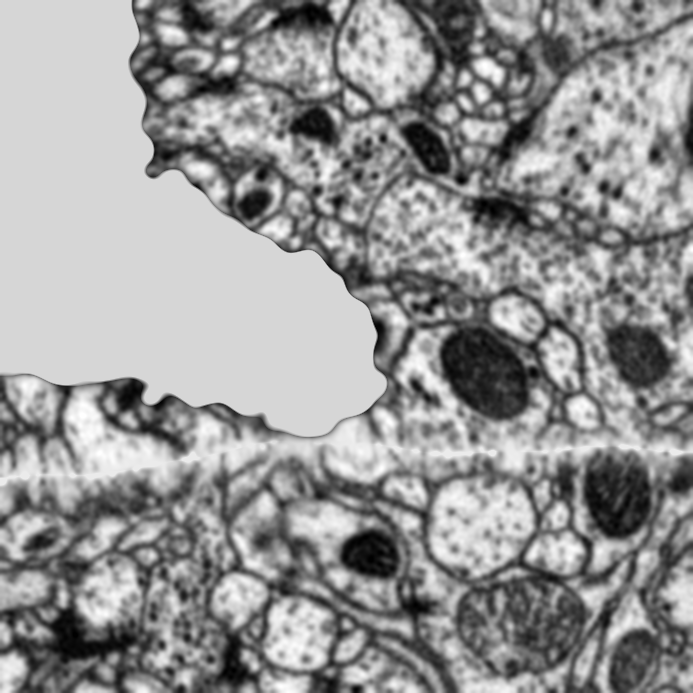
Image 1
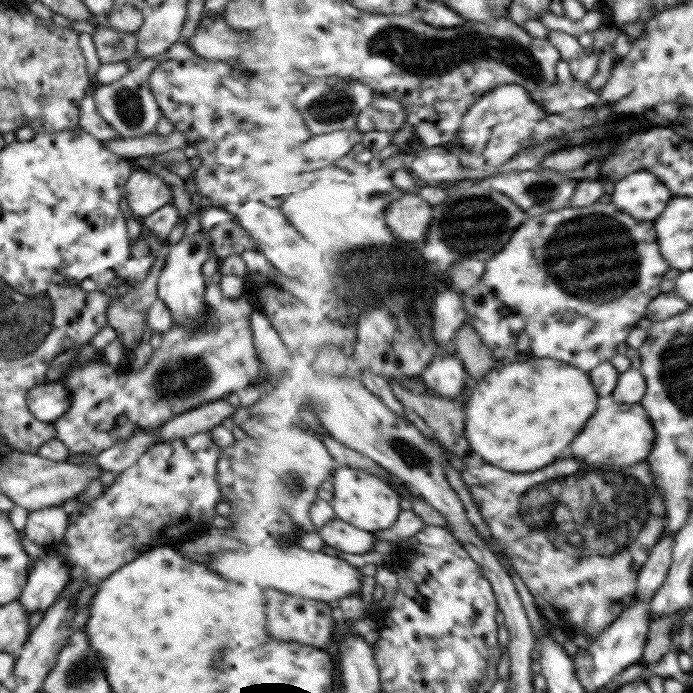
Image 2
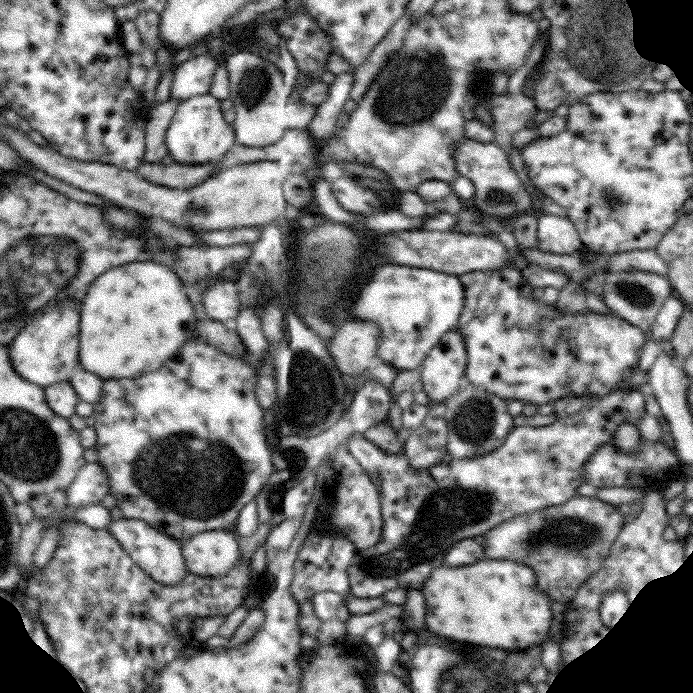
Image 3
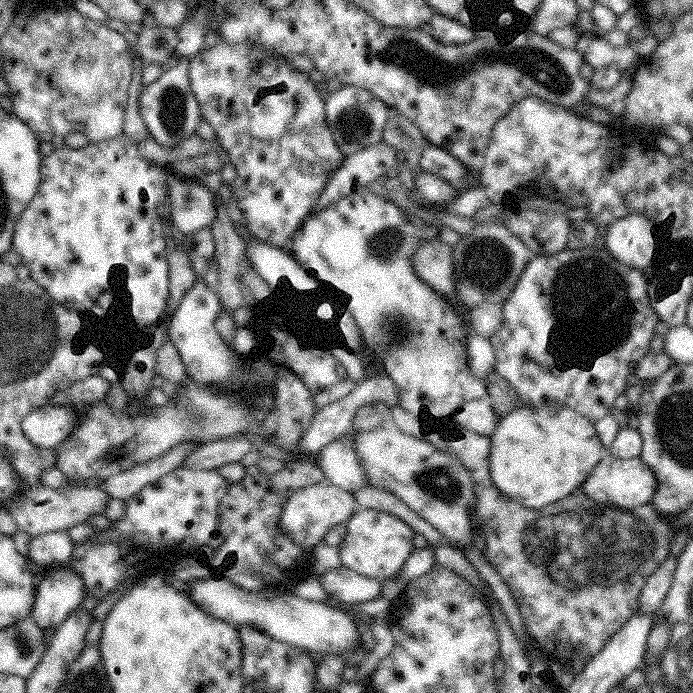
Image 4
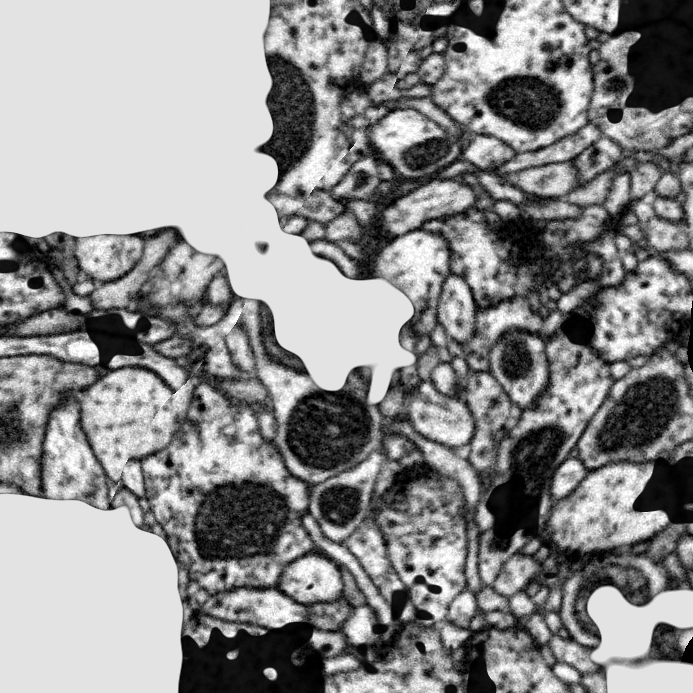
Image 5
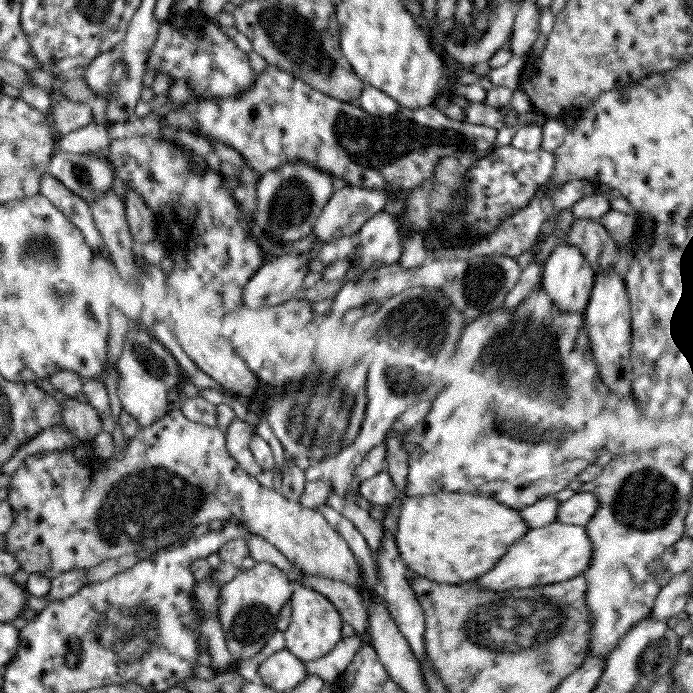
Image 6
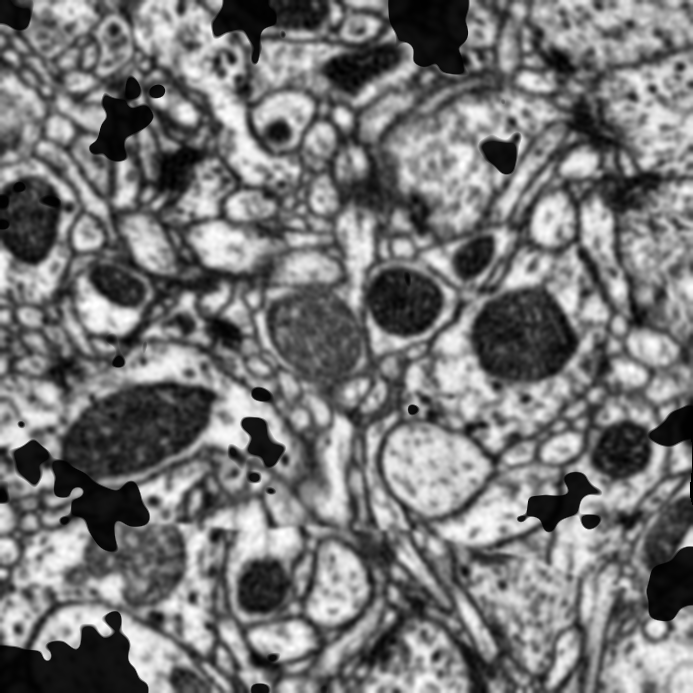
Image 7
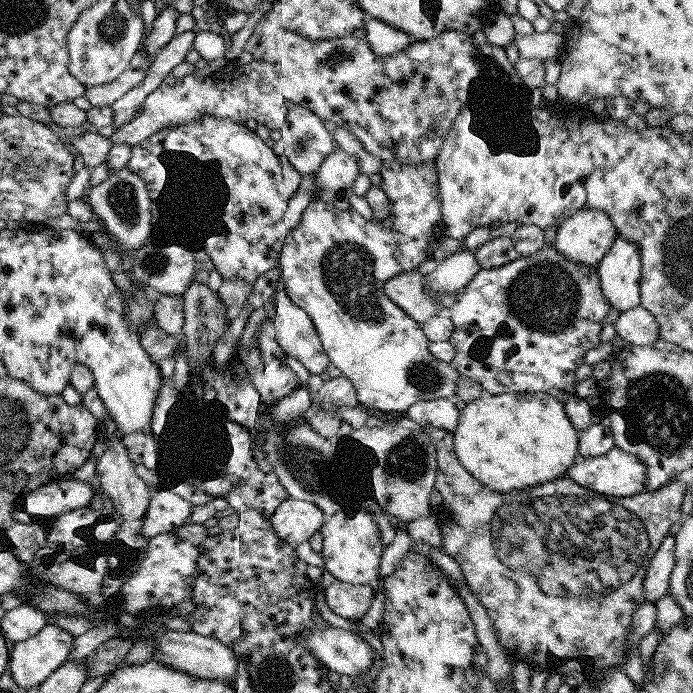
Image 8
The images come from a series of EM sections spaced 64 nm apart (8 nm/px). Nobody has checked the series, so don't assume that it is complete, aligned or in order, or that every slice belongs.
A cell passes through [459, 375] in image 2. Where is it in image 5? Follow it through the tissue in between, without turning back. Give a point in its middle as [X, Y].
[216, 362]

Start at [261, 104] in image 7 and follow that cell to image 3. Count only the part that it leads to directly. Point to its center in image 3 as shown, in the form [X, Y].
[477, 421]

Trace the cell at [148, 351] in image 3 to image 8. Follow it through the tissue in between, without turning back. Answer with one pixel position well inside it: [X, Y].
[507, 439]

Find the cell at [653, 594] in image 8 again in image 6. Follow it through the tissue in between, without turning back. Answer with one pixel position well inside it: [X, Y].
[574, 690]

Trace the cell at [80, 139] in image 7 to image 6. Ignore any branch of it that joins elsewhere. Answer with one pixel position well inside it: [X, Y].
[109, 213]

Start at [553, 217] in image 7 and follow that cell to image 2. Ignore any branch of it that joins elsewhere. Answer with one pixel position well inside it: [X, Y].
[639, 194]

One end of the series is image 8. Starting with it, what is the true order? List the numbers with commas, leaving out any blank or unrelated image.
8, 1, 4, 2, 3, 6, 5, 7

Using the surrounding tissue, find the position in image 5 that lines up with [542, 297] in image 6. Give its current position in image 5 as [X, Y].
[298, 552]

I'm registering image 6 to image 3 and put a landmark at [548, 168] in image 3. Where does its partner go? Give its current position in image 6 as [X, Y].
[94, 350]

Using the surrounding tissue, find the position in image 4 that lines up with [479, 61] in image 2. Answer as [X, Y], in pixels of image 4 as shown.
[495, 72]

